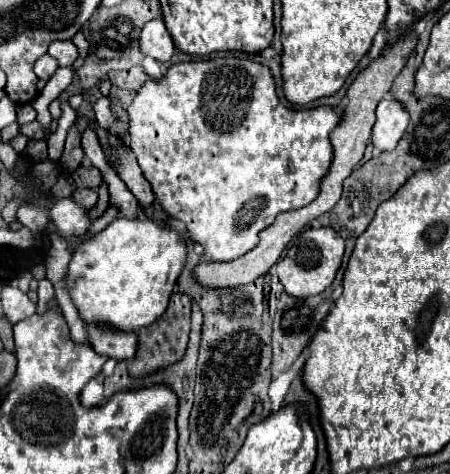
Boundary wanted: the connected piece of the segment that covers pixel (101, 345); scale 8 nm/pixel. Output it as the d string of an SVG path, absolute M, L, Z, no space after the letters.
M87 329L91 347L107 357L117 361L129 361L137 351L137 335L135 333L117 333L113 329Z

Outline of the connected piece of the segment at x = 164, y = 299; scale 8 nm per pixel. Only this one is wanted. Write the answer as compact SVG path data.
M117 217L71 253L65 285L81 321L119 331L137 331L151 325L167 309L185 253L187 249L173 229L153 223L149 217Z

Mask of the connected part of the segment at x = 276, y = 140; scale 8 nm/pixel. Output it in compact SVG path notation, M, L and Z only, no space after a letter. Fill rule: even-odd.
M217 57L209 61L191 61L191 63L175 63L169 67L163 79L147 81L135 95L133 103L127 107L131 117L131 151L137 157L137 163L143 171L143 177L151 183L151 189L163 207L173 219L185 223L189 237L203 247L203 255L213 261L231 261L247 251L251 251L259 243L259 231L269 227L279 213L293 211L309 205L319 193L319 181L329 171L333 149L329 143L329 133L339 123L339 111L333 107L317 107L317 109L289 109L279 103L275 95L275 81L269 67L259 65L241 57Z

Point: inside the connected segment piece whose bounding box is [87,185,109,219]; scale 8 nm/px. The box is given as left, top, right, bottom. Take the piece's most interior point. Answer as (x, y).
(102, 205)

